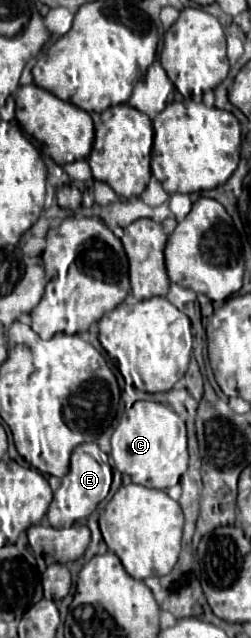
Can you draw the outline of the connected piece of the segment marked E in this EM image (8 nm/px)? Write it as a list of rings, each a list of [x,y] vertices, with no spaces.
[[[94,442],[79,445],[71,455],[69,473],[61,479],[61,487],[53,493],[53,501],[47,513],[49,523],[53,527],[61,527],[89,517],[95,507],[107,497],[112,480],[113,473],[108,455]]]

